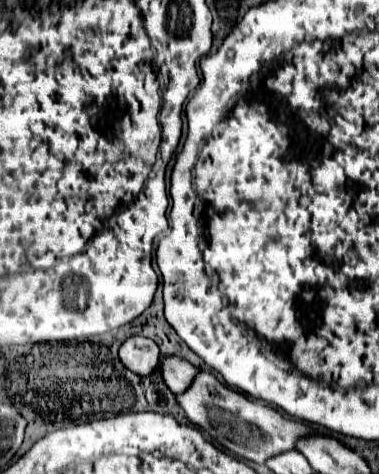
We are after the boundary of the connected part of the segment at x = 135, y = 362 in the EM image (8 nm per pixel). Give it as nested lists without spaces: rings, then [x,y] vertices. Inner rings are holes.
[[[143,336],[127,338],[119,348],[121,364],[139,376],[151,374],[157,368],[159,356],[161,356],[161,352],[159,352],[157,344]]]

